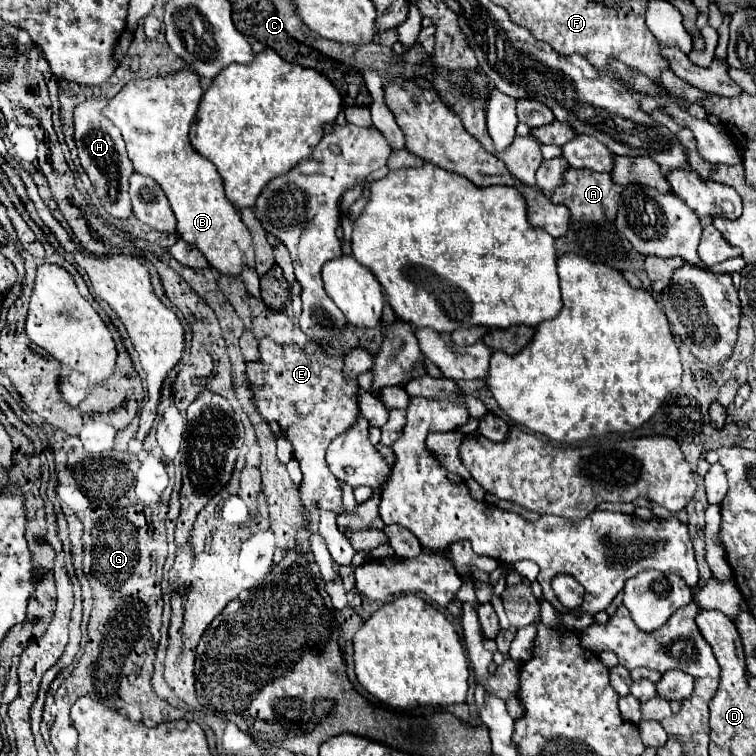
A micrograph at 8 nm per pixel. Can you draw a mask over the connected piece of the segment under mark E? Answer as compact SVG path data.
M273 340L259 342L261 358L257 362L247 364L245 378L247 390L253 394L253 404L257 412L275 420L285 438L293 444L293 452L297 462L301 464L303 482L301 482L301 500L307 510L331 510L343 514L341 500L341 484L331 474L325 462L325 450L329 442L347 432L359 414L359 384L357 380L347 380L343 376L343 358L333 358L319 344L307 342L305 346L297 344L275 344Z

